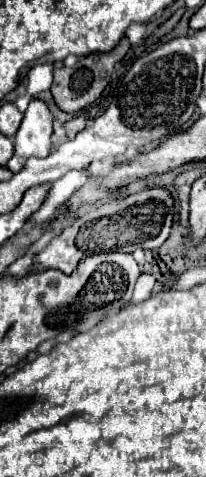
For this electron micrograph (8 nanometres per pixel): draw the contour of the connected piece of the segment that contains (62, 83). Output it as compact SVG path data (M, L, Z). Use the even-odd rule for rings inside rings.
M122 37L120 43L108 53L92 53L92 55L82 57L74 67L56 69L54 83L52 83L52 95L54 95L54 101L58 103L58 107L66 113L76 113L82 107L94 103L100 97L100 93L104 91L104 87L110 83L114 65L128 53L128 49L130 49L130 41L128 41L128 37Z

